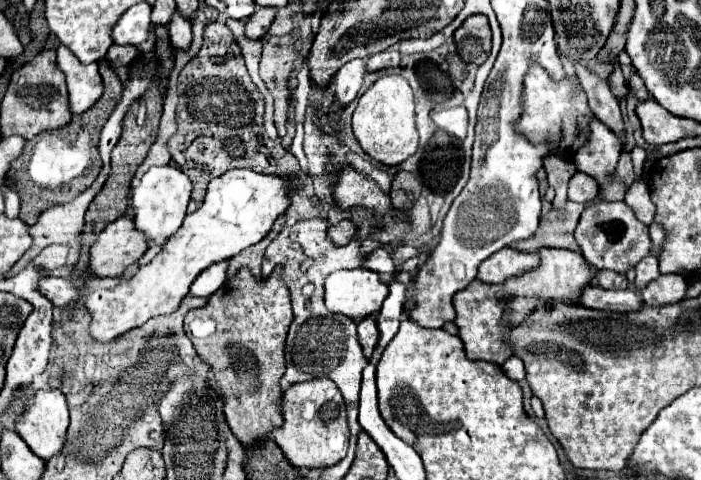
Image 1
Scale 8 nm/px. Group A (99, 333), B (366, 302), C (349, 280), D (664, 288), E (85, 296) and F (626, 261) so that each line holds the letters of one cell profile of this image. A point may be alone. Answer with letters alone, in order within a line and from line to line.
A E
B C
D
F

